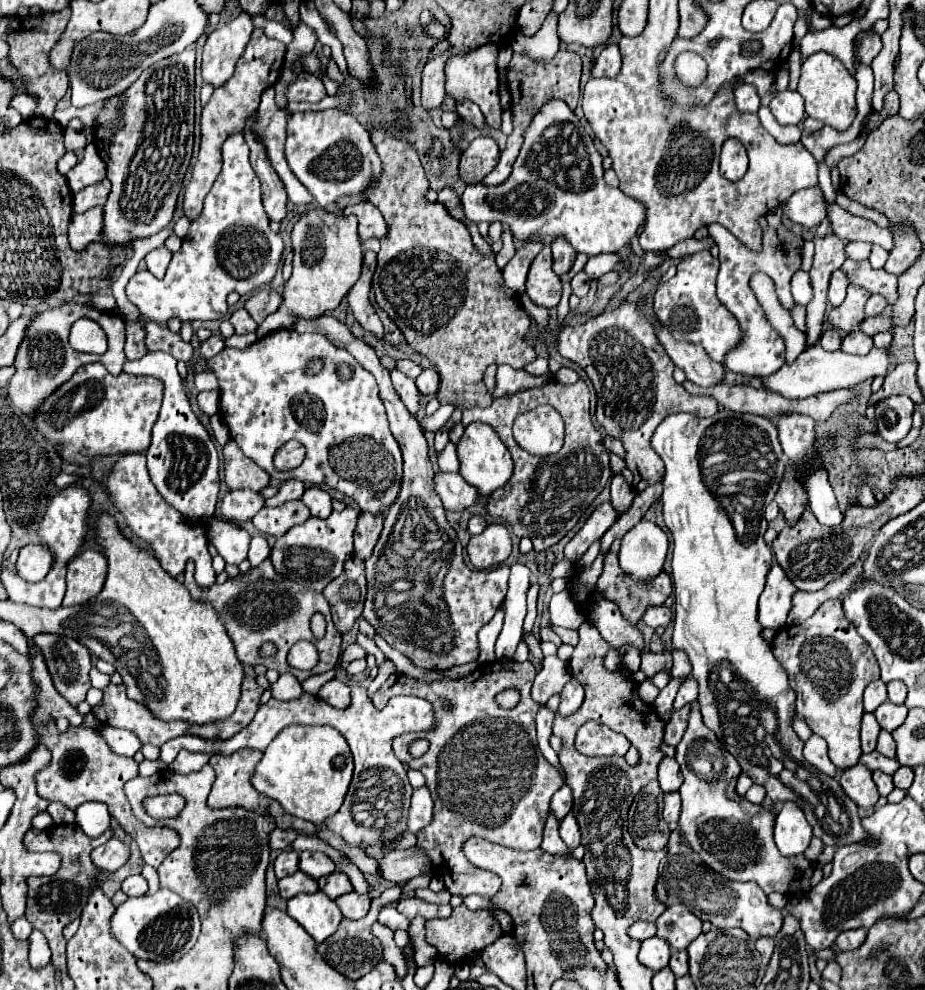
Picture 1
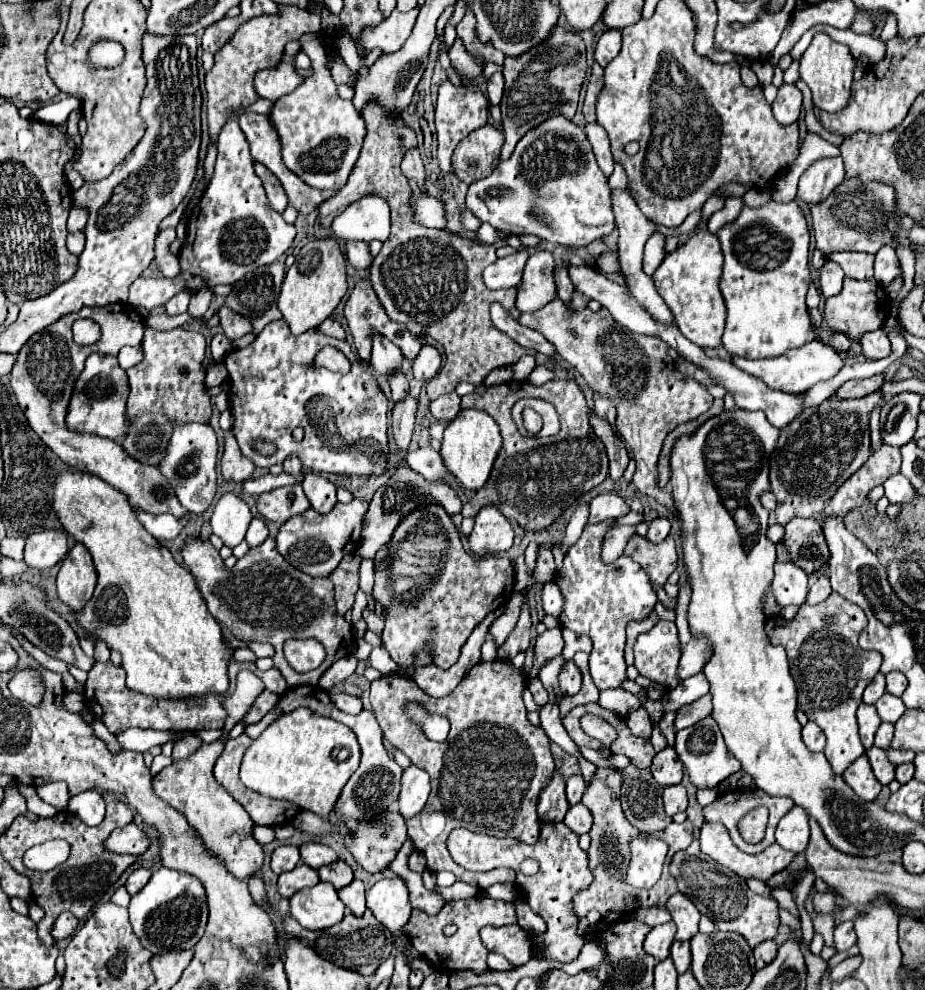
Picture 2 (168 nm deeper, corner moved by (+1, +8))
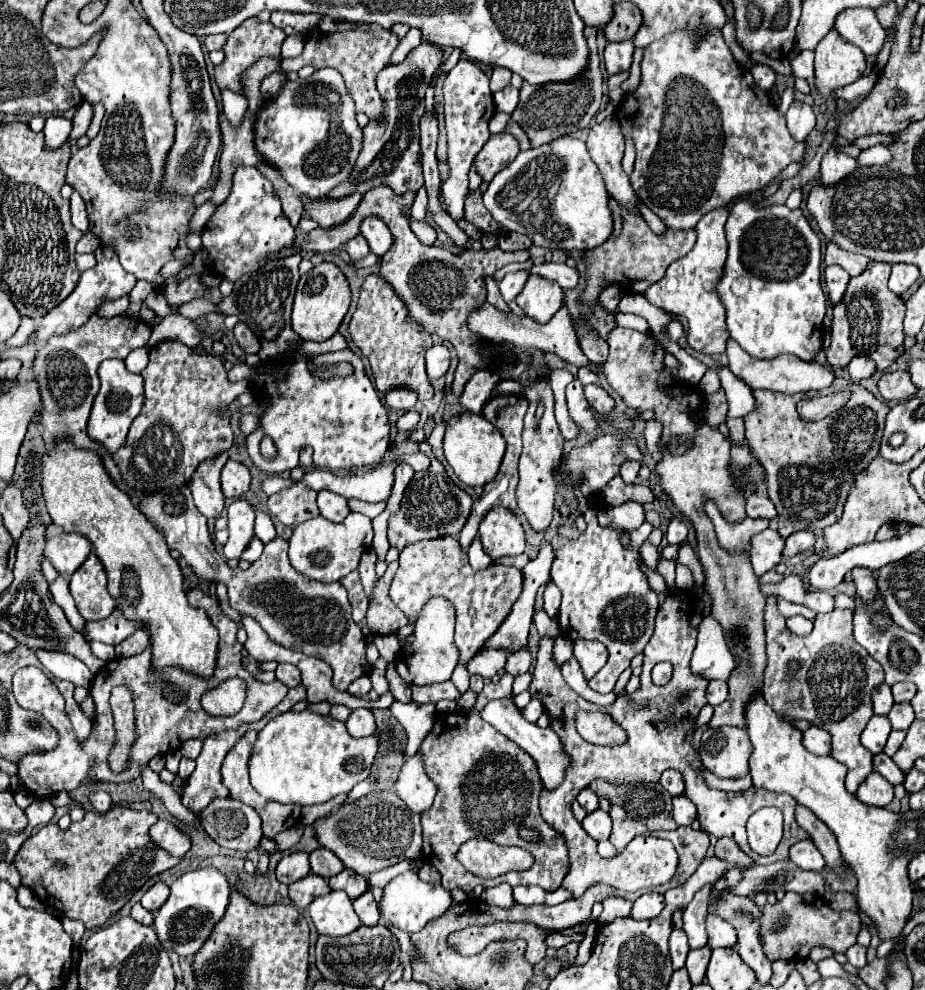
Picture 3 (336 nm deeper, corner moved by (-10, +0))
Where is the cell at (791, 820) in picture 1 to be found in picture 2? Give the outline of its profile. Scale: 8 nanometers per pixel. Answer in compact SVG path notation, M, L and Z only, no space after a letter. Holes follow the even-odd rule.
M795 805L789 813L785 813L777 825L777 843L793 853L805 851L809 843L809 813Z

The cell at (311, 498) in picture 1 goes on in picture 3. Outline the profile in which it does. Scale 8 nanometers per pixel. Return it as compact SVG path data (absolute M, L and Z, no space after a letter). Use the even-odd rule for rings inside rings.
M332 491L318 493L318 509L320 509L320 515L332 523L342 523L350 513L346 499Z

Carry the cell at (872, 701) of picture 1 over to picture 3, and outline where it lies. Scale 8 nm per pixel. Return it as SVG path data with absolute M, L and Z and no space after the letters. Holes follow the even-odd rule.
M886 683L878 685L874 691L872 691L872 705L874 705L874 713L876 715L886 715L892 705L894 705L894 699L892 699L892 693L890 693L890 687Z

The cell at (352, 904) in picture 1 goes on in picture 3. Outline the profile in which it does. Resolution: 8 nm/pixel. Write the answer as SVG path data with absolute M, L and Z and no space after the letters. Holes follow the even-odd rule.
M366 891L358 899L354 899L354 909L356 909L356 913L364 925L376 925L380 919L380 911L378 911L370 891Z

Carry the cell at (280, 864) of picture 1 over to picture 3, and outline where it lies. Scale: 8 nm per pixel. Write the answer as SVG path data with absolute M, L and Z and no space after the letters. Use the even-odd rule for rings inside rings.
M290 853L282 857L282 861L276 867L276 877L284 885L292 885L300 879L304 879L310 873L310 863L308 863L308 853Z

